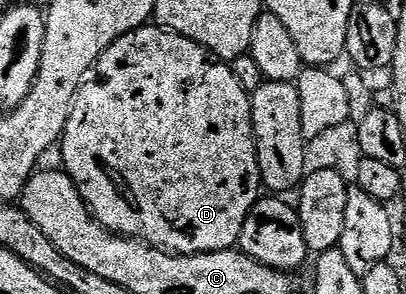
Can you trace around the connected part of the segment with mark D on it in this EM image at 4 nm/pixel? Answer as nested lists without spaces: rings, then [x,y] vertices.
[[[142,26],[134,32],[121,36],[93,65],[88,76],[81,82],[77,97],[73,100],[73,109],[67,118],[65,132],[60,138],[64,172],[75,182],[79,194],[94,220],[104,228],[119,236],[131,236],[152,244],[154,248],[163,248],[167,252],[176,252],[178,256],[194,256],[200,252],[222,252],[233,248],[241,239],[243,222],[247,214],[260,199],[263,185],[258,166],[257,146],[253,134],[252,97],[238,83],[232,67],[218,59],[209,49],[201,47],[178,32],[168,31],[160,26]]]

